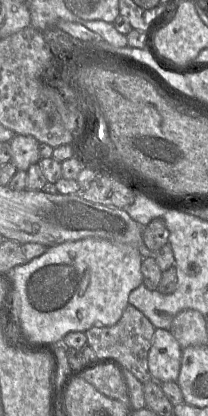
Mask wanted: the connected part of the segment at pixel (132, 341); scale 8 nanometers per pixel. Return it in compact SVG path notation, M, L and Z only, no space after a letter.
M128 304L120 320L113 326L92 327L85 332L87 345L95 352L97 358L108 358L118 362L131 372L141 383L152 379L148 367L148 354L152 345L155 327L136 307Z

